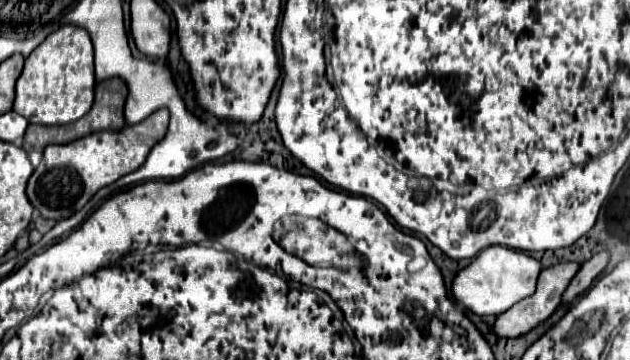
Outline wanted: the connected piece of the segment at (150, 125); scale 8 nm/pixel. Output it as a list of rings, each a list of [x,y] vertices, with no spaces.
[[[158,109],[142,123],[126,125],[122,131],[96,131],[66,145],[48,145],[40,167],[34,169],[28,181],[30,203],[46,219],[68,219],[80,211],[98,189],[138,169],[146,161],[150,149],[166,135],[168,119],[168,109]]]

